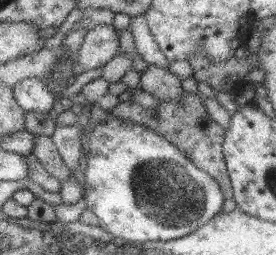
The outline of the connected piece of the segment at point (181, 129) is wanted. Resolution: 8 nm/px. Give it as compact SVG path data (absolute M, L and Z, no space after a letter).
M193 94L189 98L189 104L191 104L189 108L187 108L187 104L181 104L171 99L160 99L159 104L155 108L148 109L132 100L118 103L110 111L112 116L136 122L147 130L160 134L181 152L184 152L185 156L190 158L197 168L210 174L219 183L225 199L234 199L234 191L224 159L223 141L226 130L211 118L203 105L202 96L194 95L195 100L193 100Z

